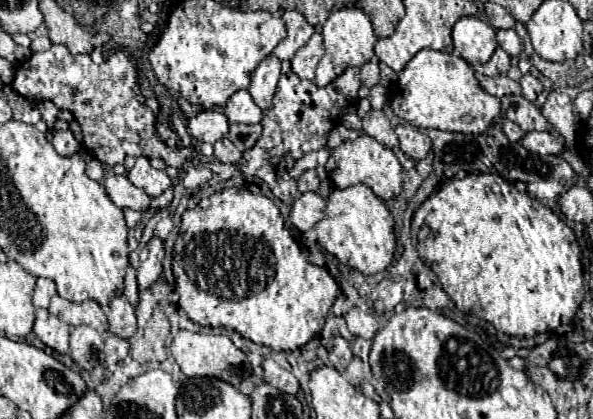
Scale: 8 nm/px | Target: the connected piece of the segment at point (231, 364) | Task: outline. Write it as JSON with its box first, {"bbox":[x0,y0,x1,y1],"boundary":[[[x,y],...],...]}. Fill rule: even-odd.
{"bbox":[171,330,253,388],"boundary":[[[179,330],[171,342],[171,354],[177,360],[181,372],[185,376],[209,376],[209,378],[219,378],[235,388],[239,388],[241,380],[251,376],[253,368],[245,354],[227,338],[227,336],[215,336],[215,334],[195,334],[189,330]]]}

